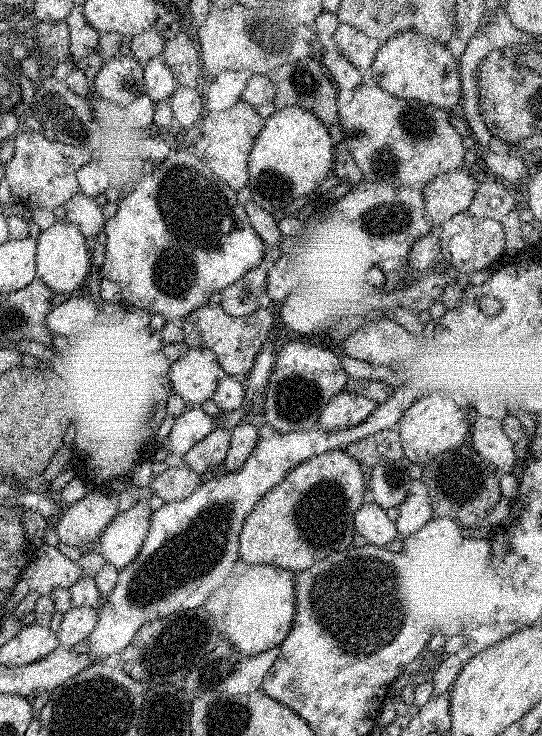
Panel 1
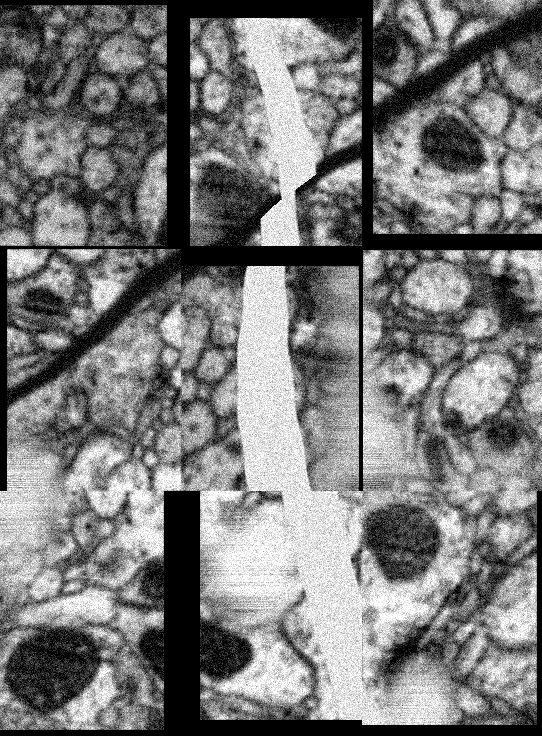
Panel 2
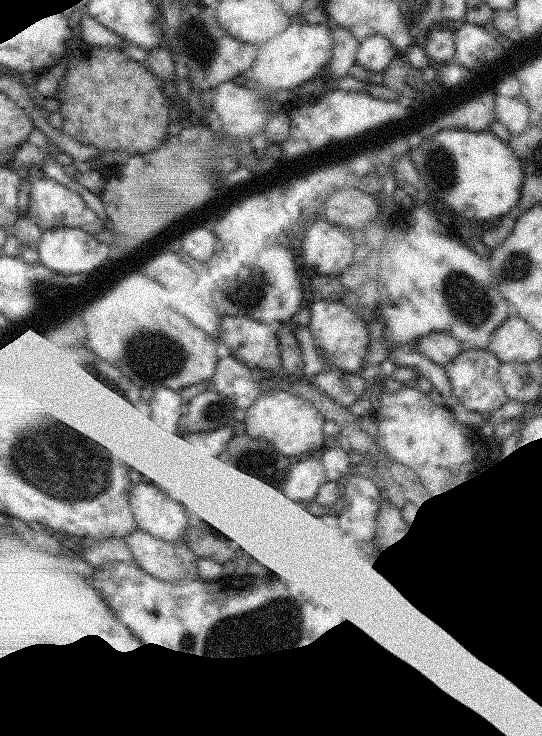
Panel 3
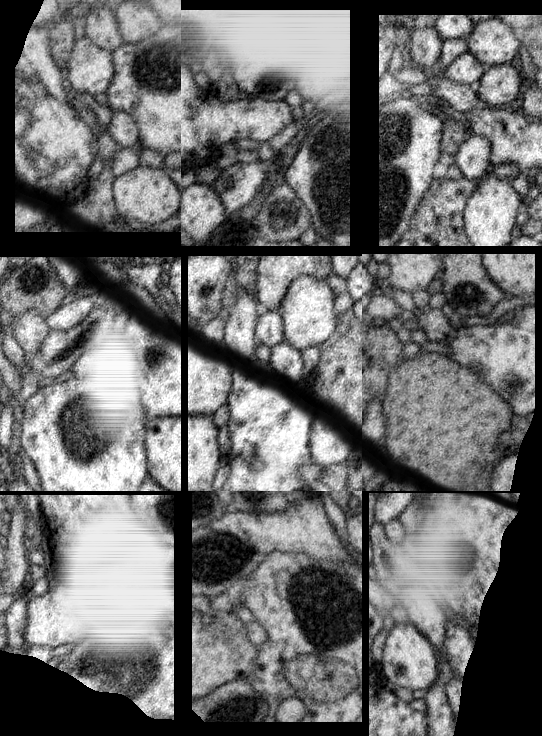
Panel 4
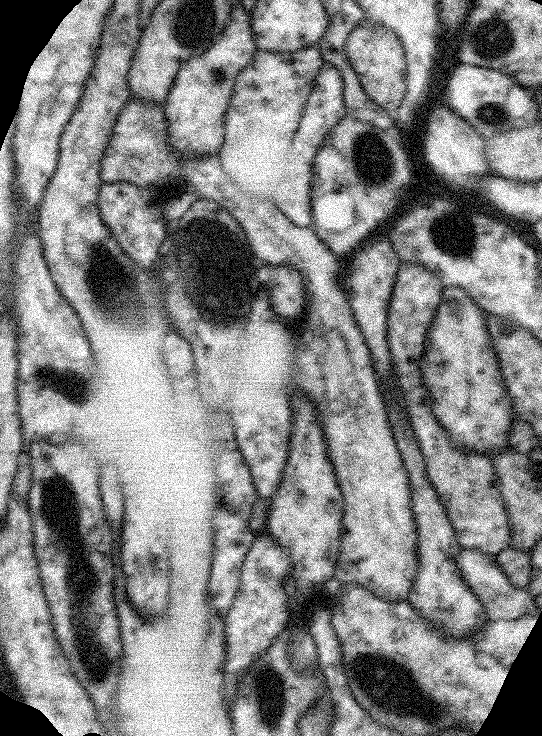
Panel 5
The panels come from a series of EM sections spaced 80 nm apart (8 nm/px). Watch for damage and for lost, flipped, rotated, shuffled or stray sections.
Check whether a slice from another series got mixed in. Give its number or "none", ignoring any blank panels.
5

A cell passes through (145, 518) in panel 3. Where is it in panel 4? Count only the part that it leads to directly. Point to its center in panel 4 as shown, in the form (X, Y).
(29, 331)

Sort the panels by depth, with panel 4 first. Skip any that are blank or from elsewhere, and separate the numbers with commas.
4, 2, 3, 1

